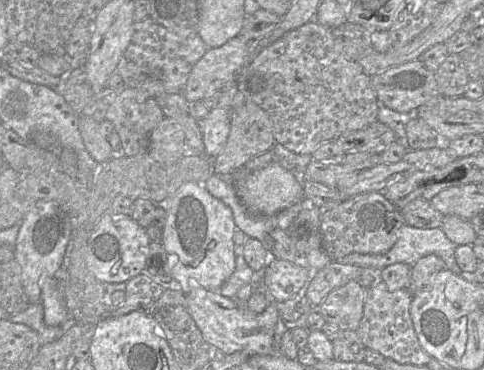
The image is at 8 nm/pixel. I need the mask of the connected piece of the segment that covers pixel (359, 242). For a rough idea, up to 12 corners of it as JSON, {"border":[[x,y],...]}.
{"border":[[383,192],[321,215],[330,260],[384,254],[405,224]]}

